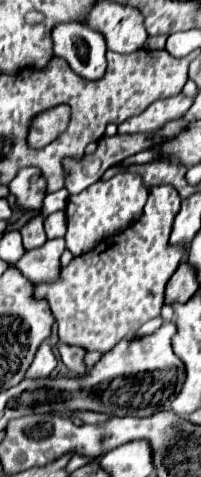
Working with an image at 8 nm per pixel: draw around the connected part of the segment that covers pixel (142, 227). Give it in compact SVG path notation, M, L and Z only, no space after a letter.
M171 185L151 187L145 211L131 227L127 227L123 233L117 233L101 241L95 249L87 251L85 255L75 257L65 267L57 283L37 285L35 295L45 297L49 301L53 317L59 325L59 343L75 345L85 351L107 353L121 339L133 337L143 323L155 319L161 313L165 283L169 281L169 277L175 273L175 269L183 259L181 247L169 247L169 233L173 227L173 219L179 213L179 205L181 205L181 197Z

